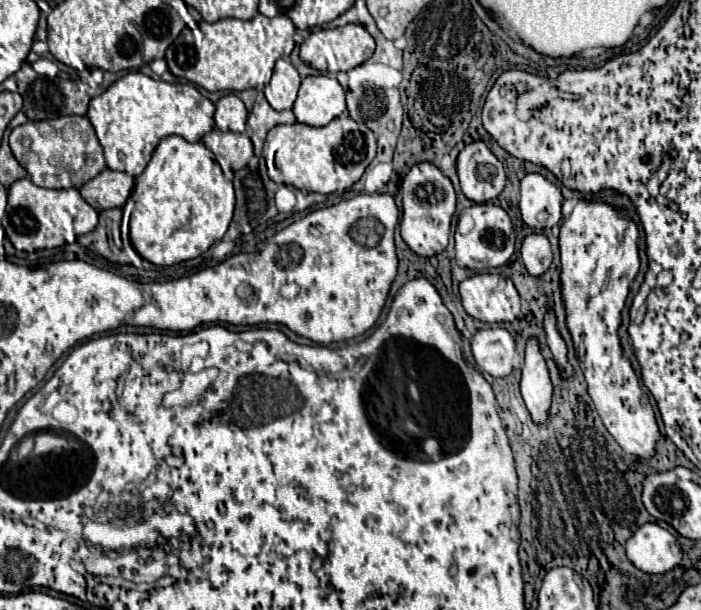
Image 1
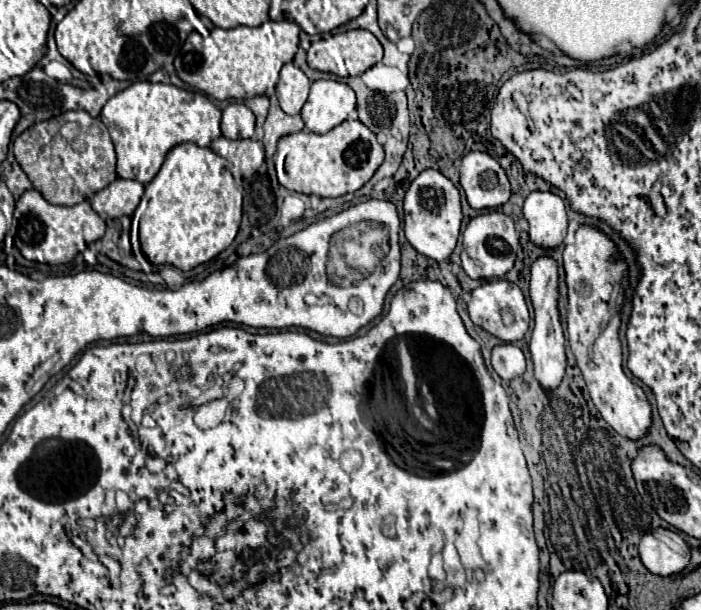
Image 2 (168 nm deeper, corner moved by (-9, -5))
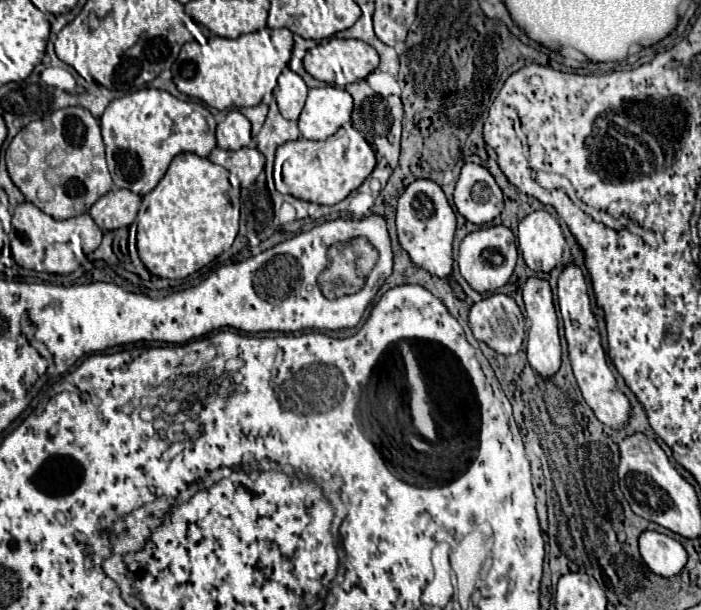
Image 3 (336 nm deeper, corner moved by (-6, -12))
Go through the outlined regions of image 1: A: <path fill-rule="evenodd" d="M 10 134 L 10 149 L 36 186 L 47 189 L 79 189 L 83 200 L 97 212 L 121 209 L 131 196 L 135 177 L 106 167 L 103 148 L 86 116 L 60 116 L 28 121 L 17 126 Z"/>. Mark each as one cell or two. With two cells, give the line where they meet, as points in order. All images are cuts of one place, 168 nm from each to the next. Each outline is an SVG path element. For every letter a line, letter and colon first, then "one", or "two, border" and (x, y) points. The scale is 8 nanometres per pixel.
A: two, border (106, 167), (92, 177), (79, 189)

